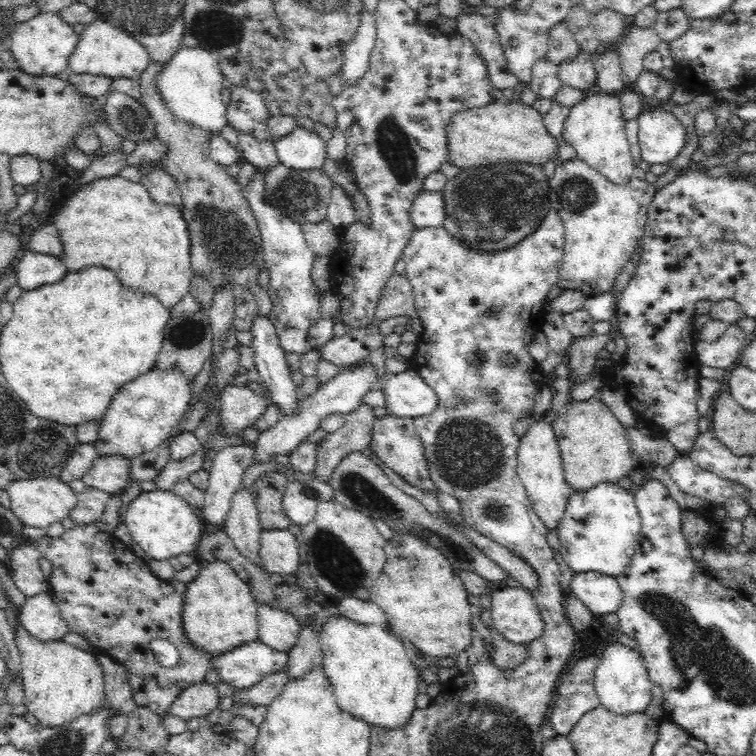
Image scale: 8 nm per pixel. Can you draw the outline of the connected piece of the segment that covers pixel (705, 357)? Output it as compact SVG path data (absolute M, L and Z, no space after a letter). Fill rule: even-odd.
M728 323L718 340L695 341L695 352L699 364L731 370L738 364L741 351L749 343L747 334L738 323Z

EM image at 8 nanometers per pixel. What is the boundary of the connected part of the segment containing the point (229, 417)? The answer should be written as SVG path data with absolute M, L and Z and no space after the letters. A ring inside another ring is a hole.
M228 385L223 390L218 423L226 428L230 435L236 435L240 429L251 426L258 416L266 412L266 405L271 402L271 394L265 388L265 396L259 398L247 388Z

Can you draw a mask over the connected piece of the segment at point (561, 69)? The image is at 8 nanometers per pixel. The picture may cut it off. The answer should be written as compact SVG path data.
M582 50L580 54L578 54L578 58L574 58L572 62L562 62L562 64L557 67L558 78L562 85L575 88L585 94L594 92L592 88L596 86L597 78L595 69L595 54Z

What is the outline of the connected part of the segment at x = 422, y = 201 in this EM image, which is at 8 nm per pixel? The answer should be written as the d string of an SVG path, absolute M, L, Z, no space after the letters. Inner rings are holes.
M421 191L409 211L415 229L444 227L444 195L441 191Z

